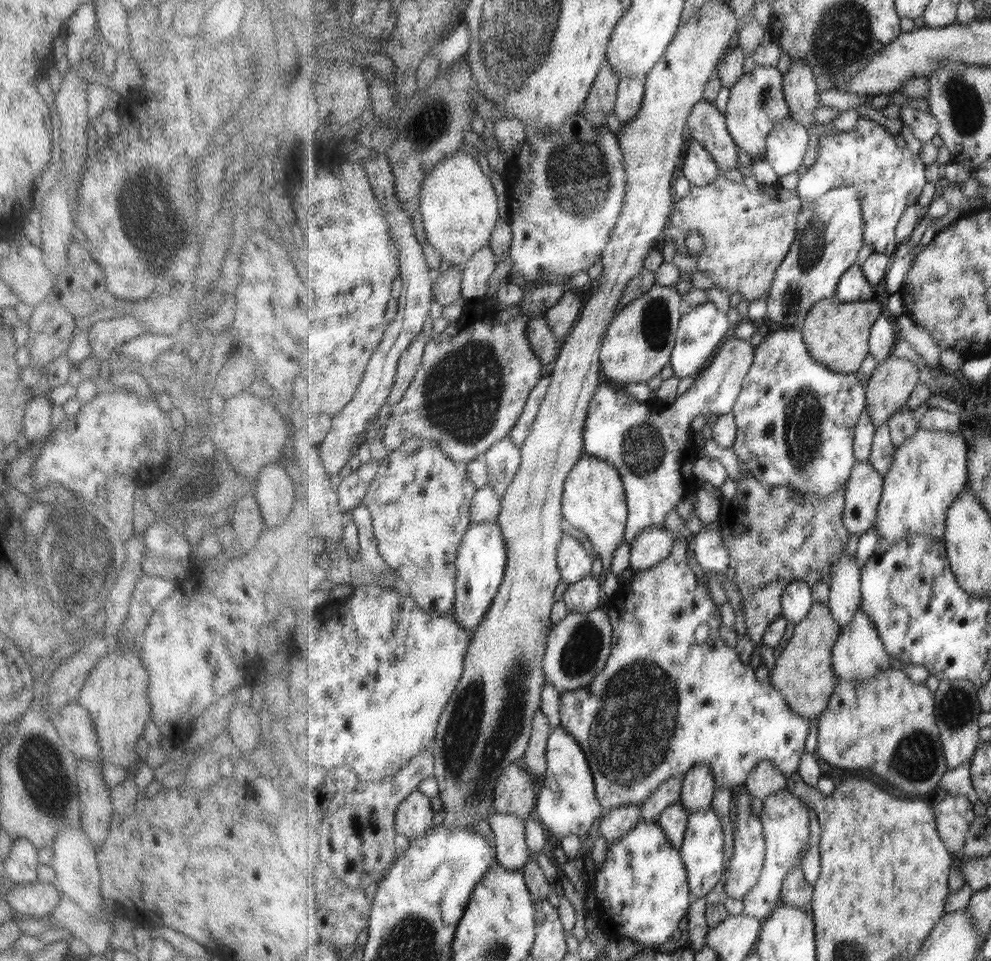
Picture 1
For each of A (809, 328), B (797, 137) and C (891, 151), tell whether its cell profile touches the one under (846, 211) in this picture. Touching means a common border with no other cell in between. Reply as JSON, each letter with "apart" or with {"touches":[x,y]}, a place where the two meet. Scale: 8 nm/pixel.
{"A":{"touches":[812,307]},"B":"apart","C":{"touches":[860,202]}}

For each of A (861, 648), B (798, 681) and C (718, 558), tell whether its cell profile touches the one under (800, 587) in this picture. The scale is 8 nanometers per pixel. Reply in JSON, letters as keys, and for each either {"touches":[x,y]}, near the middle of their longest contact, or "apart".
{"A":"apart","B":{"touches":[807,614]},"C":"apart"}

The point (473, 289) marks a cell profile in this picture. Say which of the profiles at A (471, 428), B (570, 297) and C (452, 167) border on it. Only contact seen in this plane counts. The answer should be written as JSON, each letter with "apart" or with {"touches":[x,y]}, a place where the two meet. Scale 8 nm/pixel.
{"A":{"touches":[473,297]},"B":"apart","C":{"touches":[475,253]}}

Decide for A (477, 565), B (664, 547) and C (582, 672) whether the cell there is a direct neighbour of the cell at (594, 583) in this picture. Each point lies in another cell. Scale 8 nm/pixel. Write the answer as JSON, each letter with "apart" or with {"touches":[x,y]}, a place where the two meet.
{"A":"apart","B":"apart","C":{"touches":[585,613]}}

